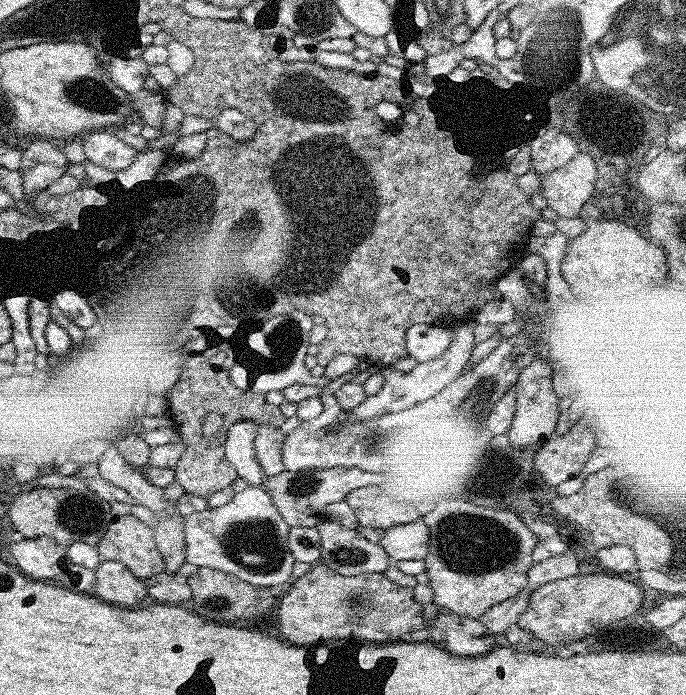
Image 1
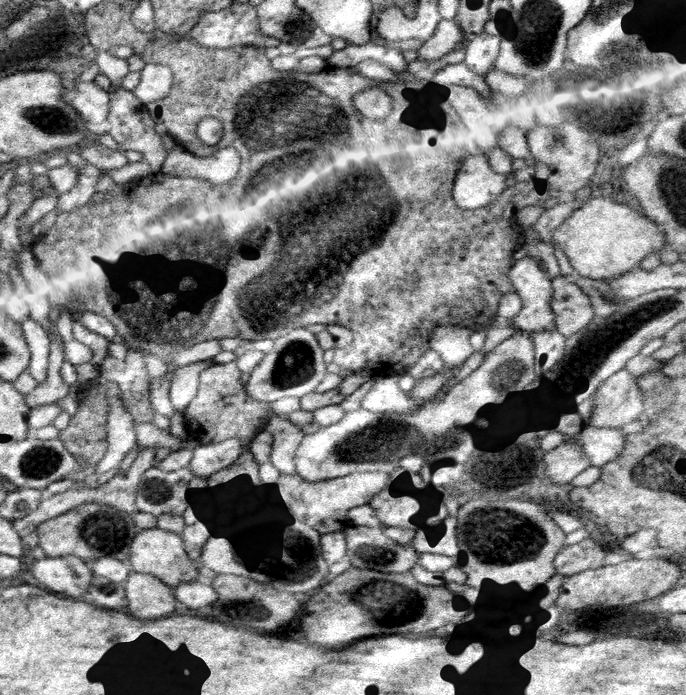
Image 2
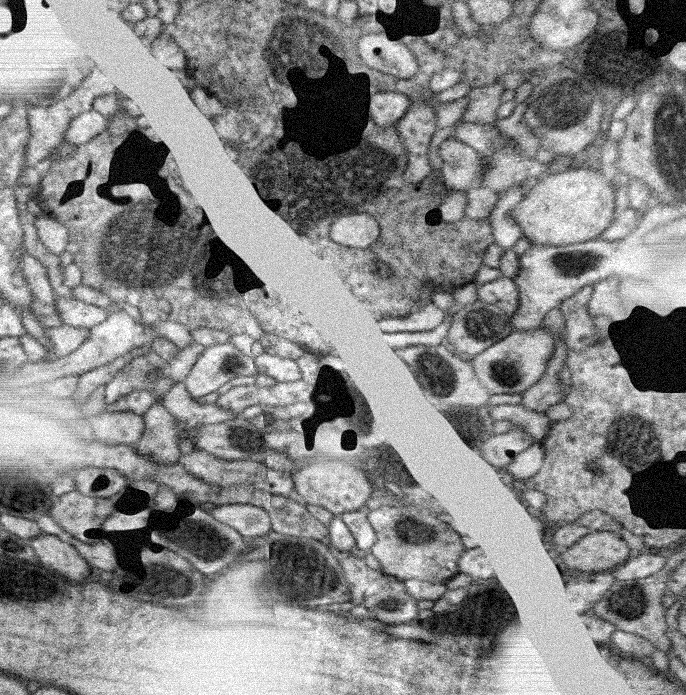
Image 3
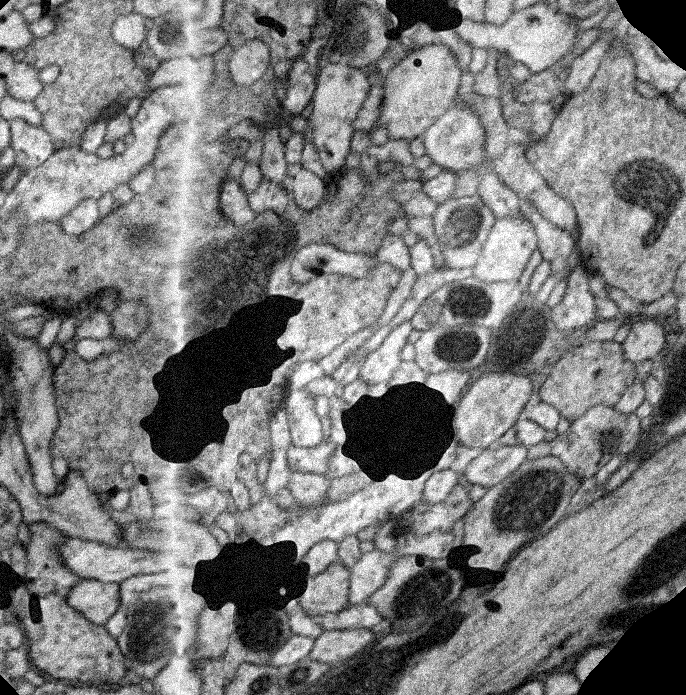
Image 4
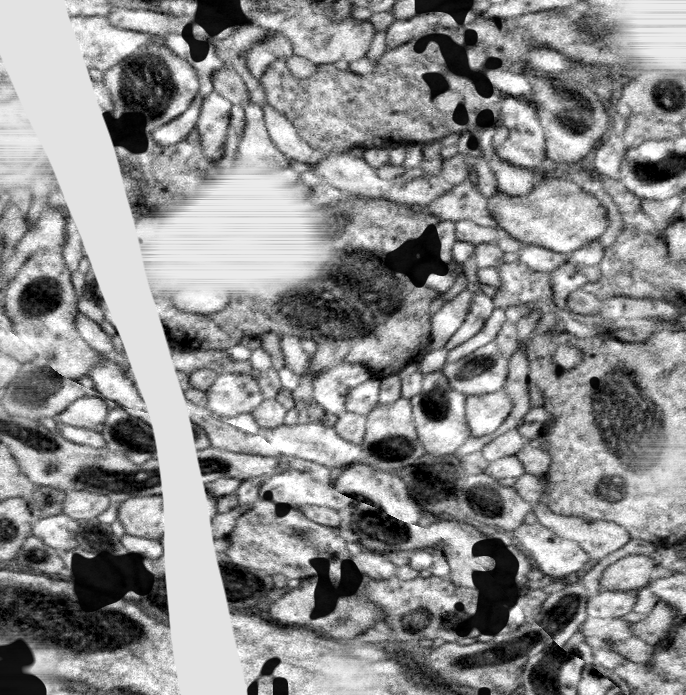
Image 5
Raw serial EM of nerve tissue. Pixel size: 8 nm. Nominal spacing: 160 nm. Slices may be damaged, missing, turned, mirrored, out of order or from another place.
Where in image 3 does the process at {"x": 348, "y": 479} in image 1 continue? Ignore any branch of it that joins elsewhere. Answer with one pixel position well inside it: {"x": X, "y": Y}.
{"x": 215, "y": 471}

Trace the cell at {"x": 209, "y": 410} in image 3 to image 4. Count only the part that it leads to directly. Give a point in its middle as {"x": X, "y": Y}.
{"x": 301, "y": 459}

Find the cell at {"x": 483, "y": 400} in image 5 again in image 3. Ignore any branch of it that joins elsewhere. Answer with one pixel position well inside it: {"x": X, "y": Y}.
{"x": 510, "y": 368}

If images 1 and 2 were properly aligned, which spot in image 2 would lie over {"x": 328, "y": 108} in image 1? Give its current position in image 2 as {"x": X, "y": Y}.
{"x": 309, "y": 117}

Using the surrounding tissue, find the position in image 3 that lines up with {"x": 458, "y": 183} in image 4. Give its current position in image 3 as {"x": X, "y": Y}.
{"x": 507, "y": 295}

